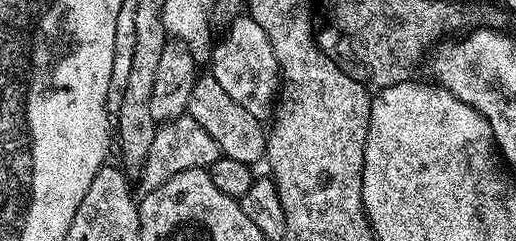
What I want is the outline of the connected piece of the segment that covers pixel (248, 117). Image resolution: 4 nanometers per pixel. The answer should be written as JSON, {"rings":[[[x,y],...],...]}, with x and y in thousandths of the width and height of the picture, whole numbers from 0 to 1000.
{"rings":[[[399,299],[384,320],[380,349],[372,349],[372,398],[364,398],[360,473],[422,602],[428,651],[465,664],[483,680],[510,668],[516,635],[517,527],[488,465],[465,448],[434,365],[426,365],[413,307]]]}

